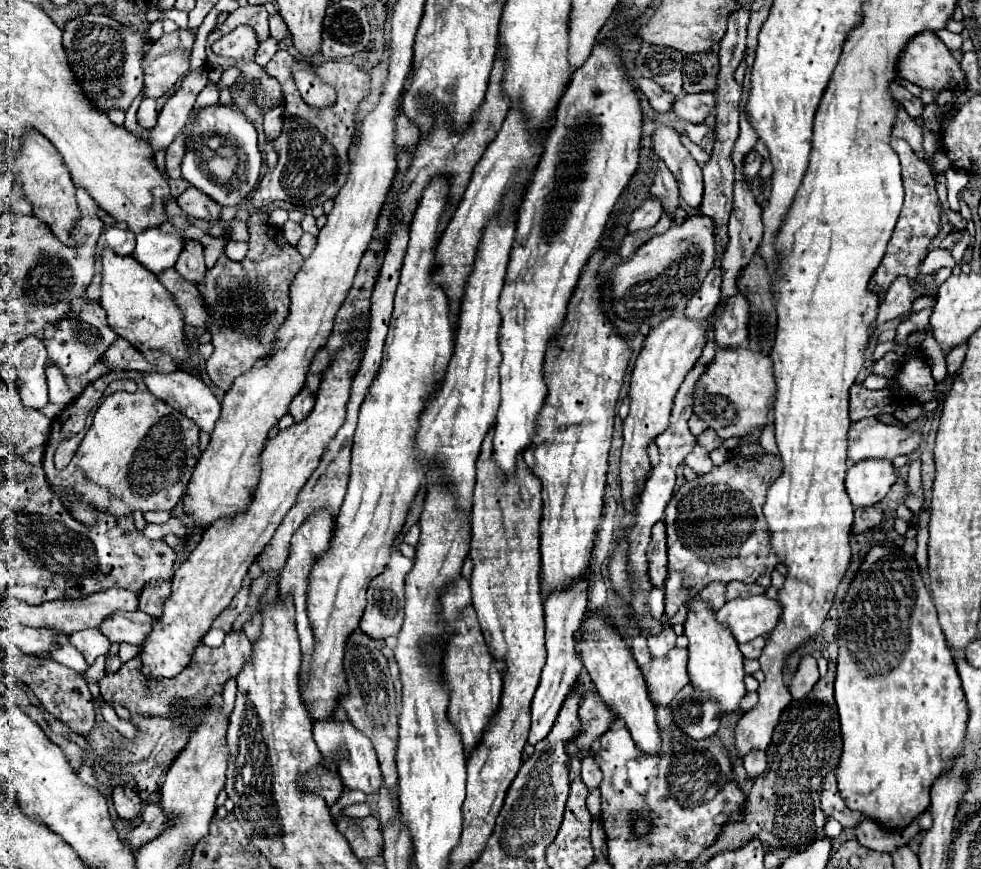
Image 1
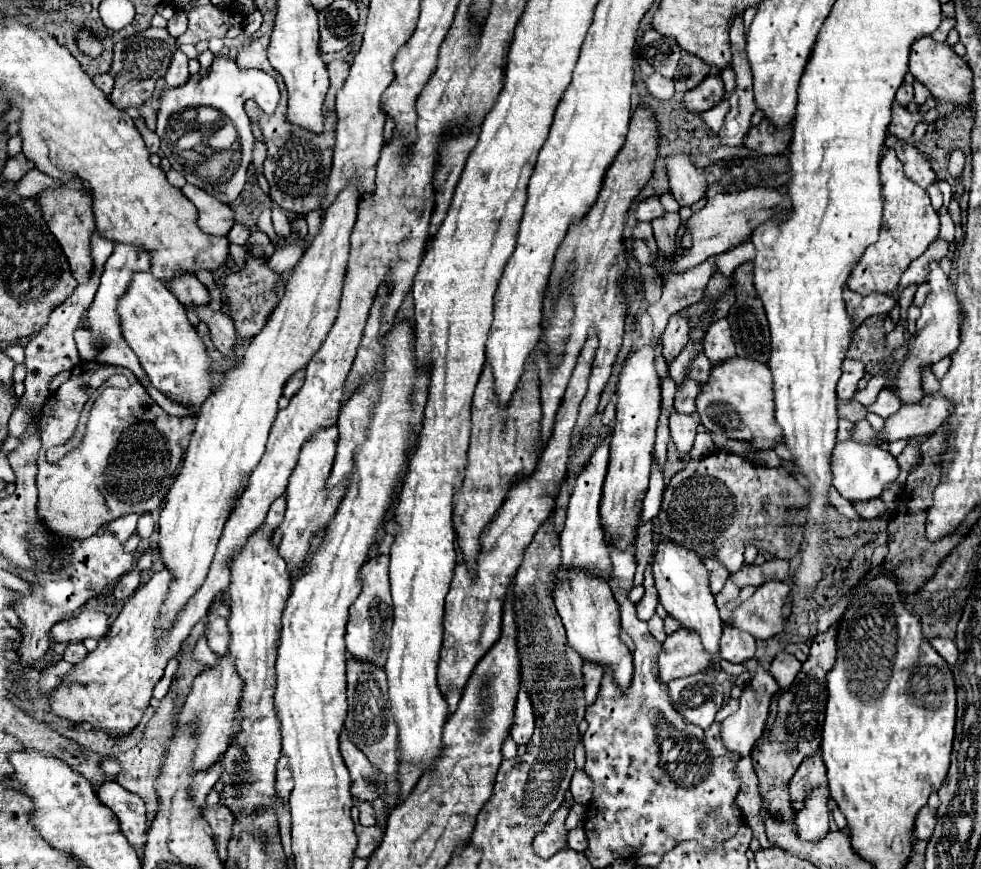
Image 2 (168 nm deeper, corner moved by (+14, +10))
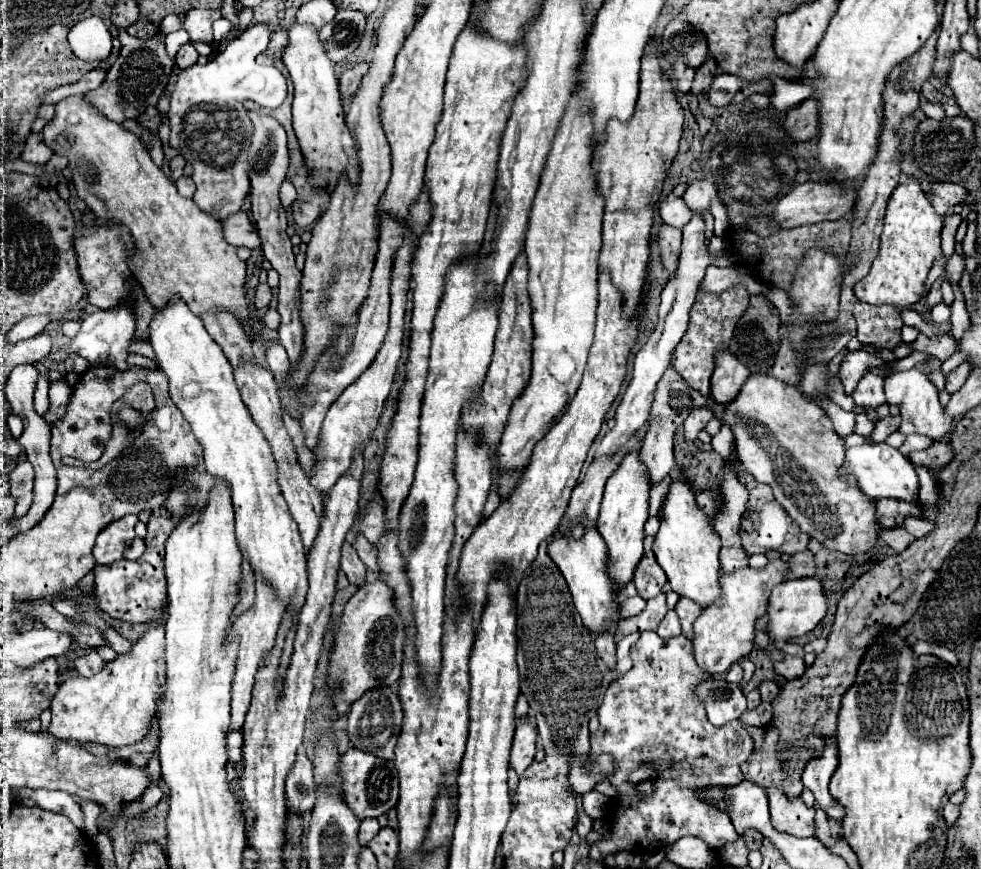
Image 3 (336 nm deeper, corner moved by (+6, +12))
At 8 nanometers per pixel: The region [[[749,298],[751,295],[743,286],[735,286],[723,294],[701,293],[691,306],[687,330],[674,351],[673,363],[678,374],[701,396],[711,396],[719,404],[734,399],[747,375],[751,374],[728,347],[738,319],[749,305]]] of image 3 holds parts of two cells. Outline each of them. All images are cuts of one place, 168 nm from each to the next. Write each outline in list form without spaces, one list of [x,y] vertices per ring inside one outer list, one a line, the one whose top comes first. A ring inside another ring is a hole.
[[[743,286],[725,291],[723,294],[701,293],[691,306],[689,322],[685,334],[675,348],[674,368],[682,375],[685,382],[701,396],[711,396],[711,376],[715,367],[715,351],[727,347],[738,319],[749,305],[751,295]]]
[[[728,346],[719,347],[715,351],[715,367],[711,376],[711,397],[719,404],[730,402],[750,374],[745,363]]]

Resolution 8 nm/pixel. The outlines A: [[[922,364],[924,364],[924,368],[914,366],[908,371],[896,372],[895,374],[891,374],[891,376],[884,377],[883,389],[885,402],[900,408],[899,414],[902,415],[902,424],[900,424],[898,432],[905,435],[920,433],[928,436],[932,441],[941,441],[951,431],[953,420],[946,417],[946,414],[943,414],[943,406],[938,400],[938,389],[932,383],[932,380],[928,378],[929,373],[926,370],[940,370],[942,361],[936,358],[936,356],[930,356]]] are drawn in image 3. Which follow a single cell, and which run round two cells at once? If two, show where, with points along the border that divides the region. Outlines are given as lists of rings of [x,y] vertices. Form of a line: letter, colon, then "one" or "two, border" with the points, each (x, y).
A: one

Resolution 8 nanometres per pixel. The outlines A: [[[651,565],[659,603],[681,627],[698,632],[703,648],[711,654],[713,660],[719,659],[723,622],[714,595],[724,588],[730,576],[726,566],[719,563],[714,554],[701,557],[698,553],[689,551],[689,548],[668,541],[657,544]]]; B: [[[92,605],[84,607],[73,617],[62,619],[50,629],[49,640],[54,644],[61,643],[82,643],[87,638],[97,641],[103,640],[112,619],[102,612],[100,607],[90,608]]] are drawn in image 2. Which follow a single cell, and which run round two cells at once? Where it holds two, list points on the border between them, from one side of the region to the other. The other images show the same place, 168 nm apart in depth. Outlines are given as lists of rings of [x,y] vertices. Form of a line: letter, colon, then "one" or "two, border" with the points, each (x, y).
A: two, border (703, 557), (702, 562), (708, 572), (709, 588), (714, 594)
B: one

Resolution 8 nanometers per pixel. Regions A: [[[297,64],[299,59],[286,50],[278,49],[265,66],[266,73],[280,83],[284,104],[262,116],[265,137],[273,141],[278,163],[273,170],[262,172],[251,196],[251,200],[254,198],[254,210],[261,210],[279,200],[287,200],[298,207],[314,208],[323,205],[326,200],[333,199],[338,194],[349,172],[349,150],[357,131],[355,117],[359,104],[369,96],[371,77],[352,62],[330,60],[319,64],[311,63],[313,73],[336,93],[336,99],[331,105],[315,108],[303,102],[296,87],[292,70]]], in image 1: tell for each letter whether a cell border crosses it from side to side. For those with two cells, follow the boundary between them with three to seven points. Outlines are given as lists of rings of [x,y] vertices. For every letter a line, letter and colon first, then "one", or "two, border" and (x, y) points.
A: two, border (283, 106), (283, 124), (278, 135), (272, 140)

